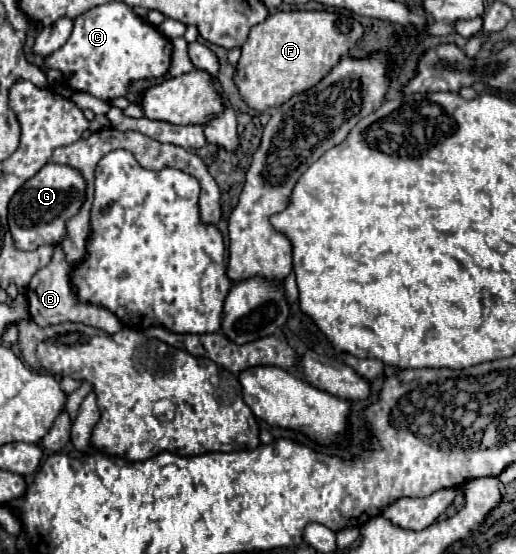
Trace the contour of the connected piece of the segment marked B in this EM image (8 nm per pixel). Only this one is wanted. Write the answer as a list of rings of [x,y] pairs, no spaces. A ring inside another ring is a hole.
[[[57,246],[55,252],[53,252],[53,258],[51,262],[39,270],[31,282],[29,282],[29,288],[27,288],[27,300],[29,300],[29,314],[31,314],[31,320],[35,324],[39,324],[41,328],[45,326],[53,326],[53,324],[59,324],[59,322],[83,322],[87,326],[93,326],[93,328],[101,328],[109,334],[113,332],[119,332],[123,326],[119,322],[119,318],[115,314],[111,314],[109,310],[101,308],[101,306],[93,306],[93,304],[81,304],[71,288],[71,282],[69,282],[69,270],[71,266],[65,262],[65,254],[63,250]]]

